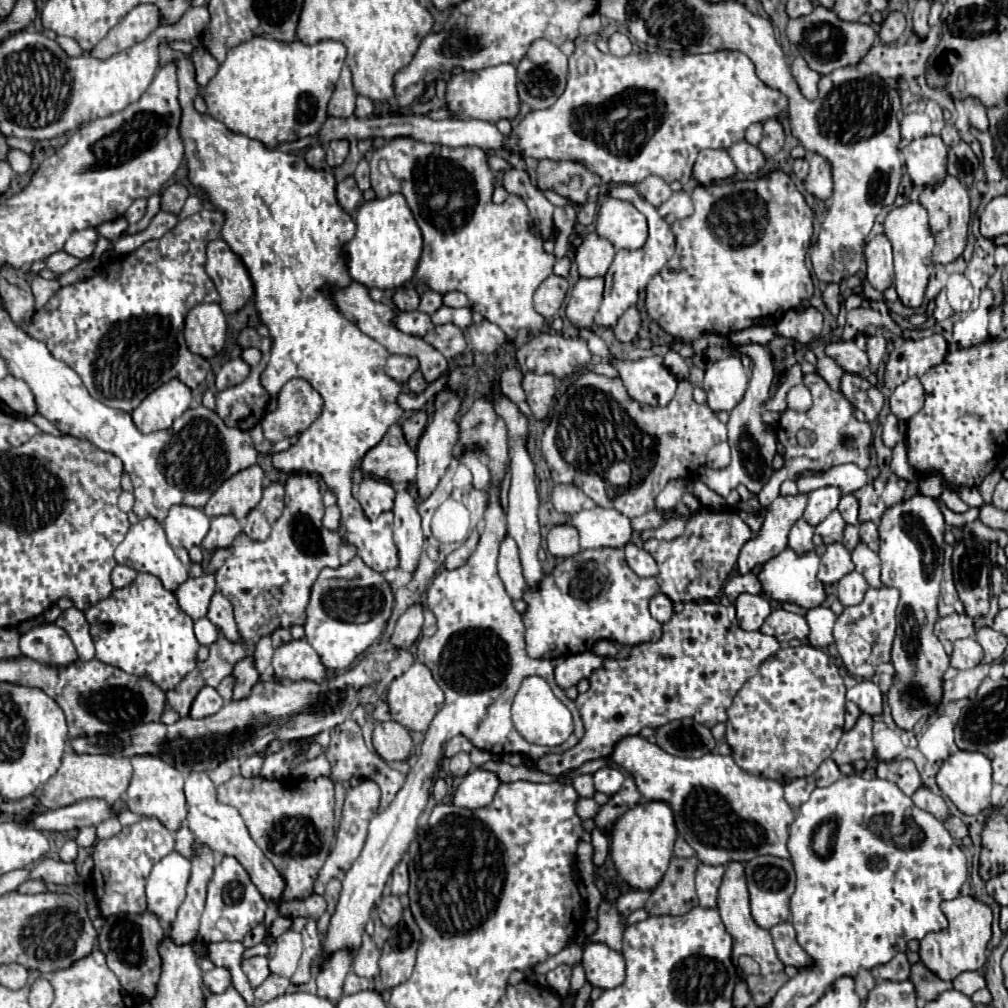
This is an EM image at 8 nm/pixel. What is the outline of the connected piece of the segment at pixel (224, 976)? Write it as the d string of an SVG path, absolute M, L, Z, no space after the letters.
M214 967L212 971L204 973L204 985L212 993L224 993L230 987L230 973L228 973L228 969Z

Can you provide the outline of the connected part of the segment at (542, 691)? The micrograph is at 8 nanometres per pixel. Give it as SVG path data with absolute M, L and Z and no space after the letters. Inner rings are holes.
M538 676L526 677L522 681L511 707L511 715L516 731L534 745L562 745L572 735L572 713L554 695L546 680Z

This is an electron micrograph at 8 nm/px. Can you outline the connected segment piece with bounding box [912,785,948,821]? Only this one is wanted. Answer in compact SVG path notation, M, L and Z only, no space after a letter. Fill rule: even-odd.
M920 787L914 795L912 795L912 801L916 807L932 813L936 819L944 821L948 817L948 807L946 807L946 801L940 797L940 795L934 795L928 787Z

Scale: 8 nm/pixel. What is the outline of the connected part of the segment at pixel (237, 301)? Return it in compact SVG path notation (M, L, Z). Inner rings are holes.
M222 239L208 245L206 271L220 293L224 313L236 313L252 299L252 279L238 255L234 255Z

